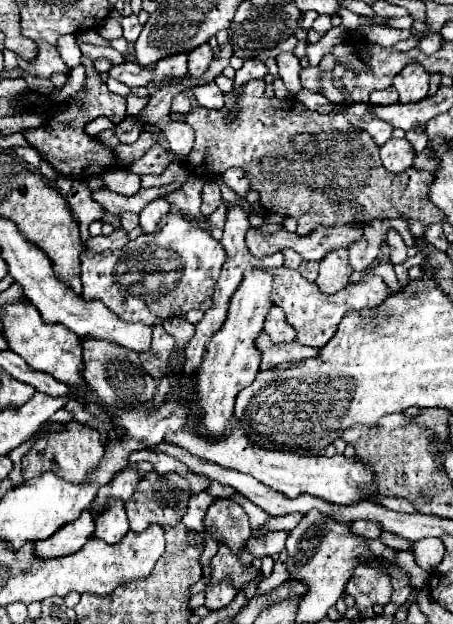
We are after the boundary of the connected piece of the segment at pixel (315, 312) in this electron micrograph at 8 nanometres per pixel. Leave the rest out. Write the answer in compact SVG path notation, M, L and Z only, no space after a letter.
M288 266L274 268L274 270L270 270L270 274L274 276L274 288L272 288L274 304L278 304L286 312L288 324L292 324L292 328L298 334L296 340L304 346L314 346L314 348L320 348L322 344L326 344L334 336L336 326L344 318L344 314L360 312L366 308L376 308L388 296L394 294L388 290L386 282L378 276L372 276L368 280L360 280L358 284L348 284L344 290L328 296L328 294L320 292L320 288L316 288L314 282L308 282L298 270L292 270Z

